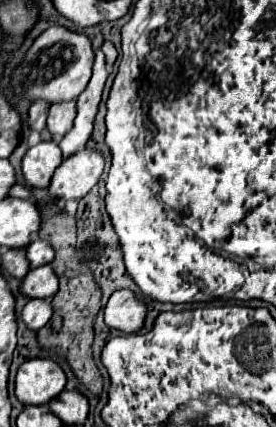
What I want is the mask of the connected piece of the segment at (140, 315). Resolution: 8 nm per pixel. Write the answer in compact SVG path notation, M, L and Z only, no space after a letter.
M116 290L104 306L104 322L110 328L132 334L142 328L146 316L144 302L132 290Z

